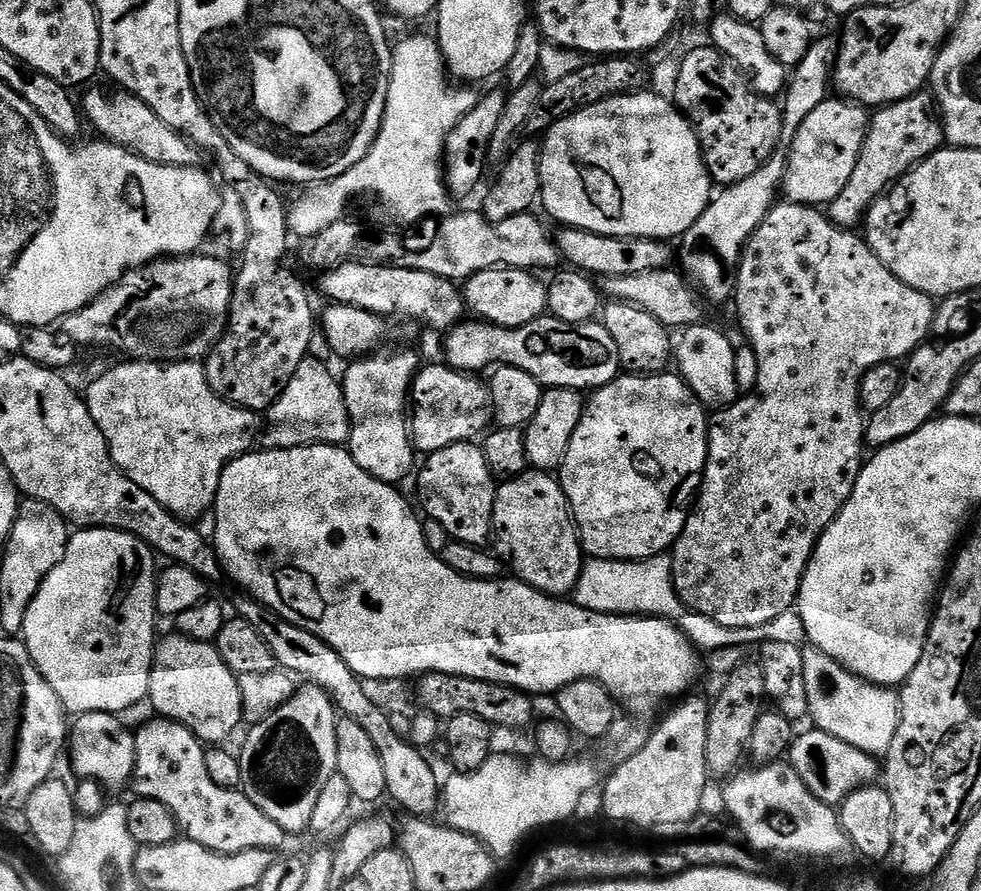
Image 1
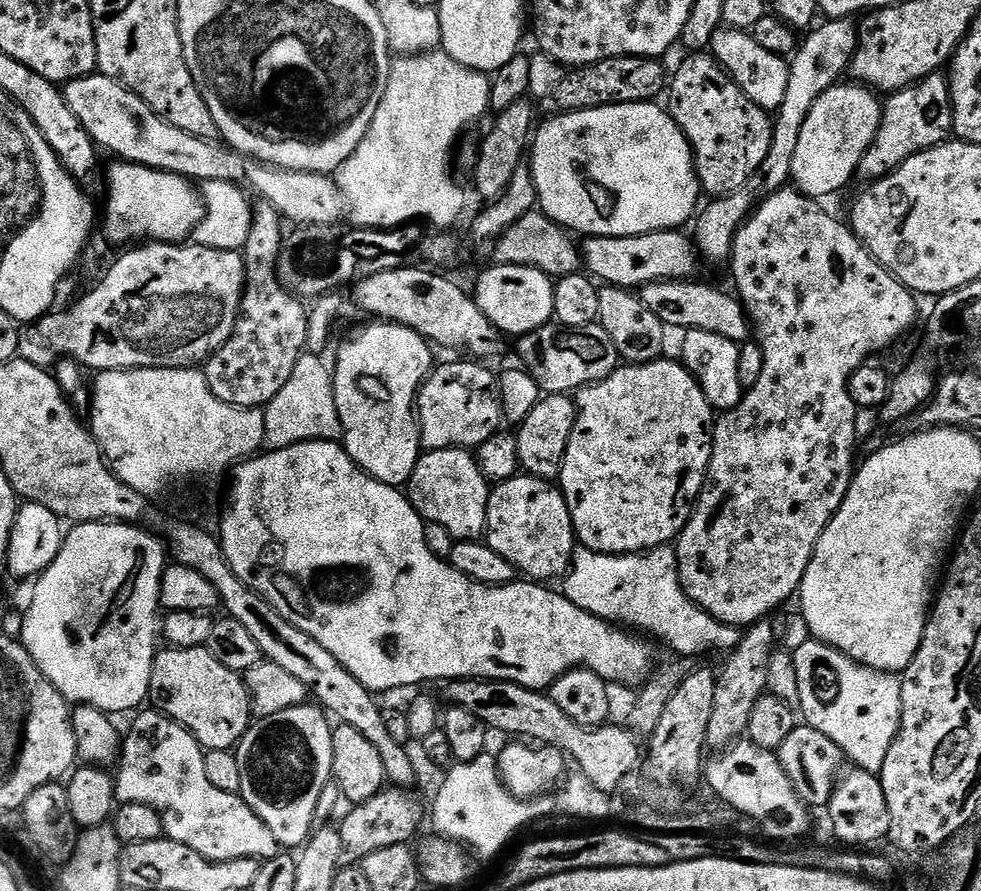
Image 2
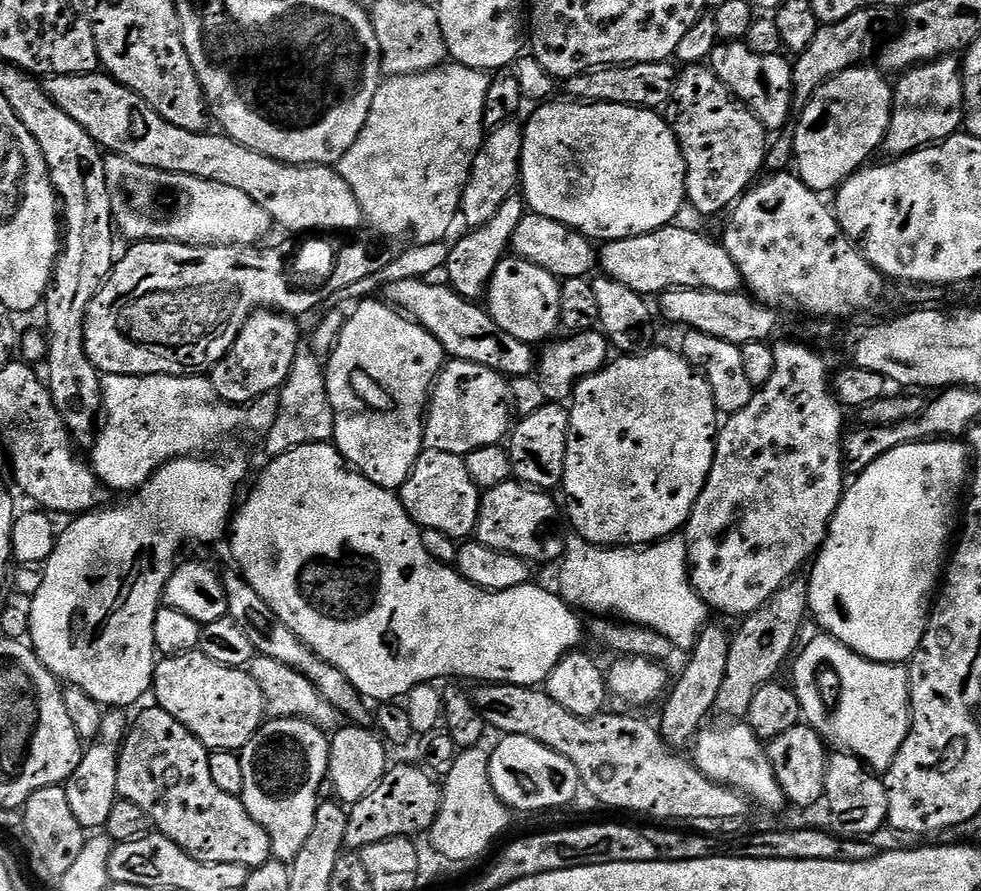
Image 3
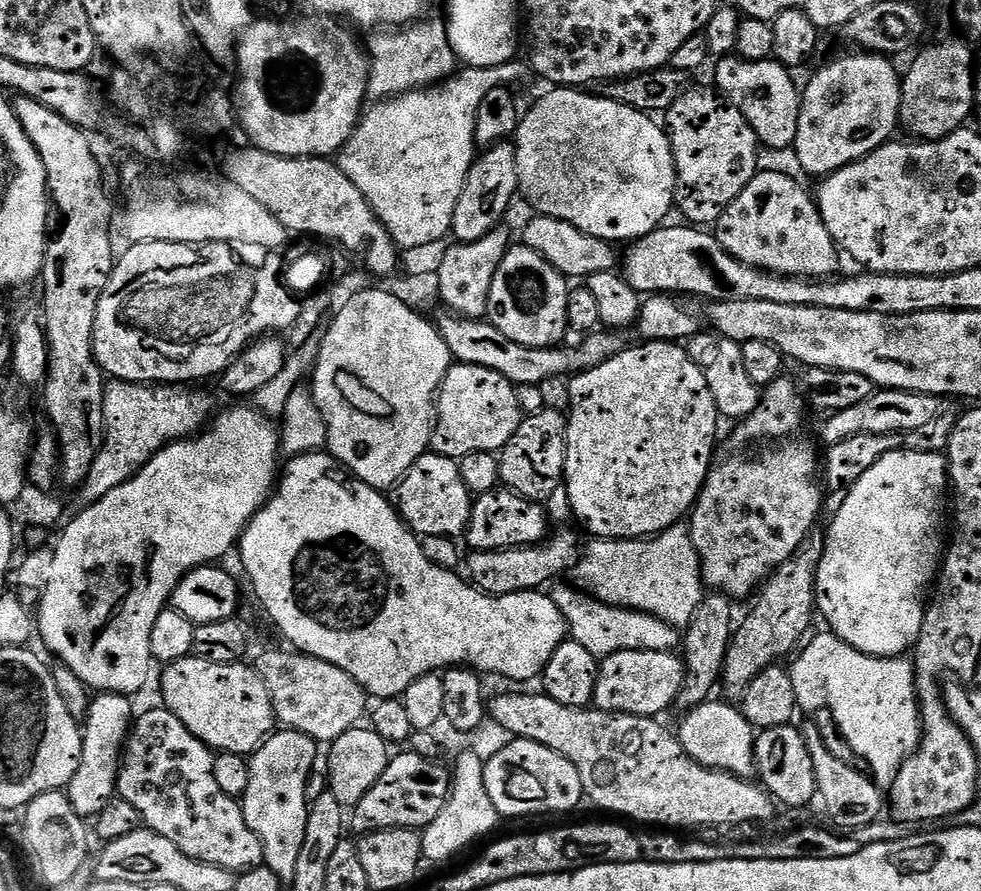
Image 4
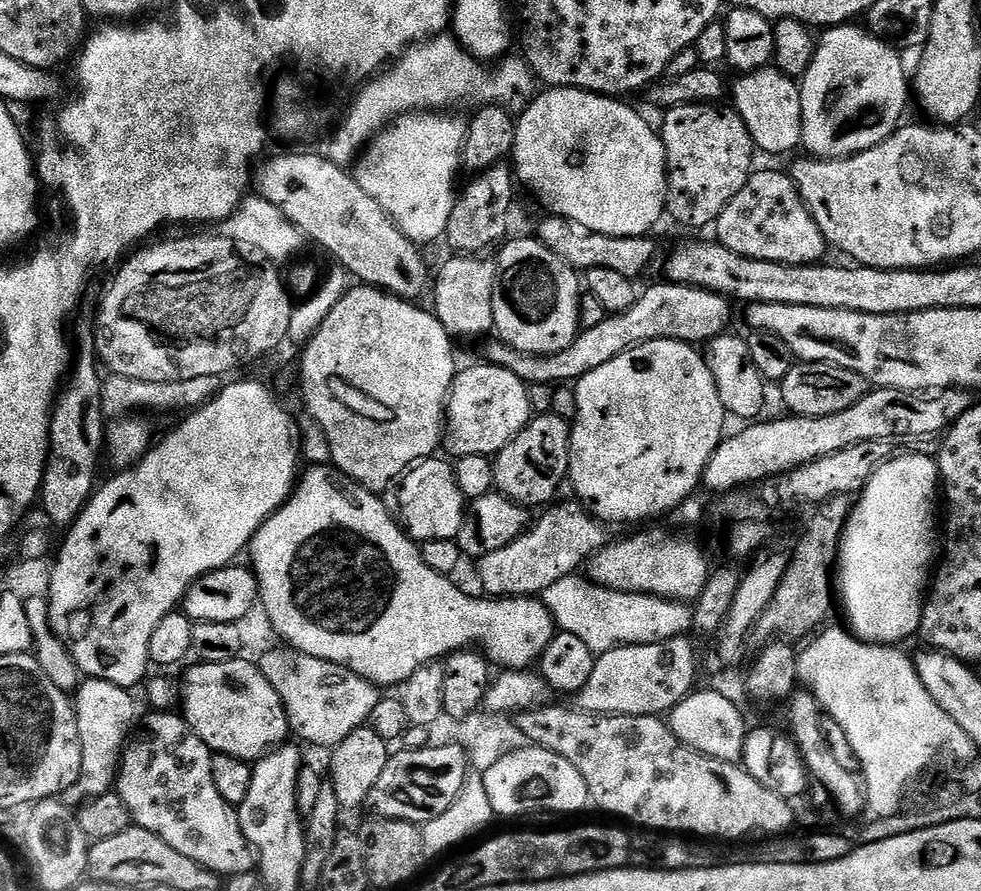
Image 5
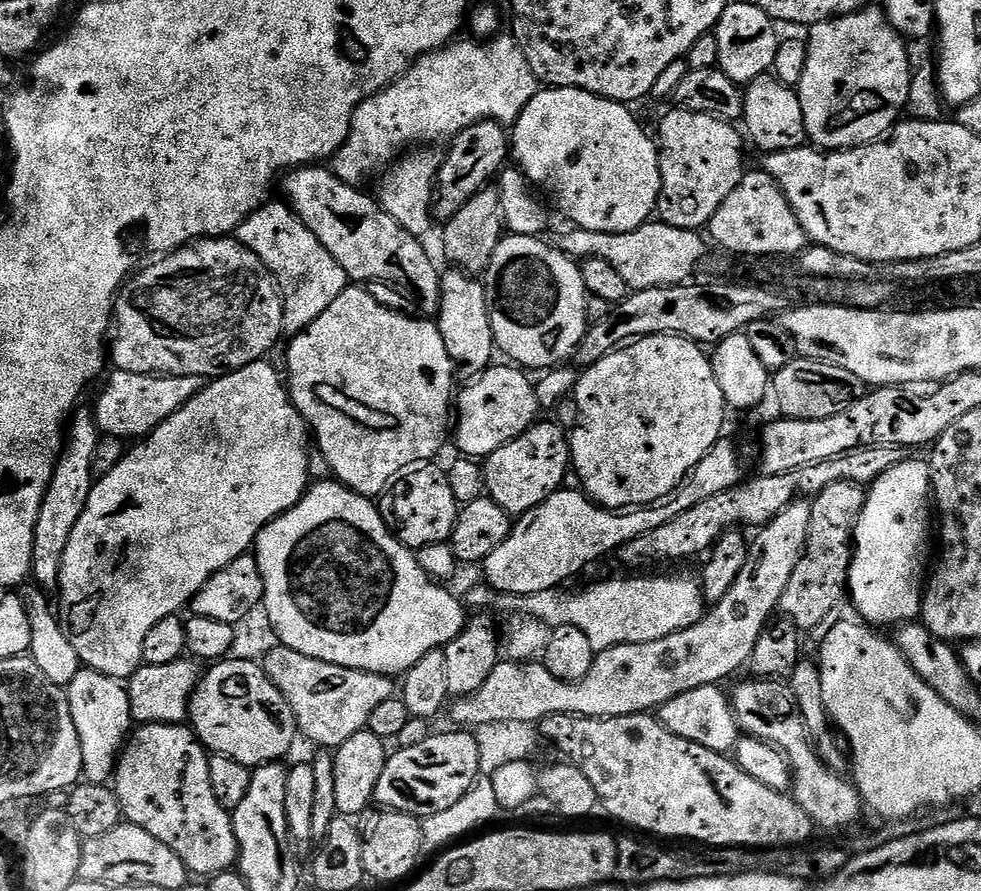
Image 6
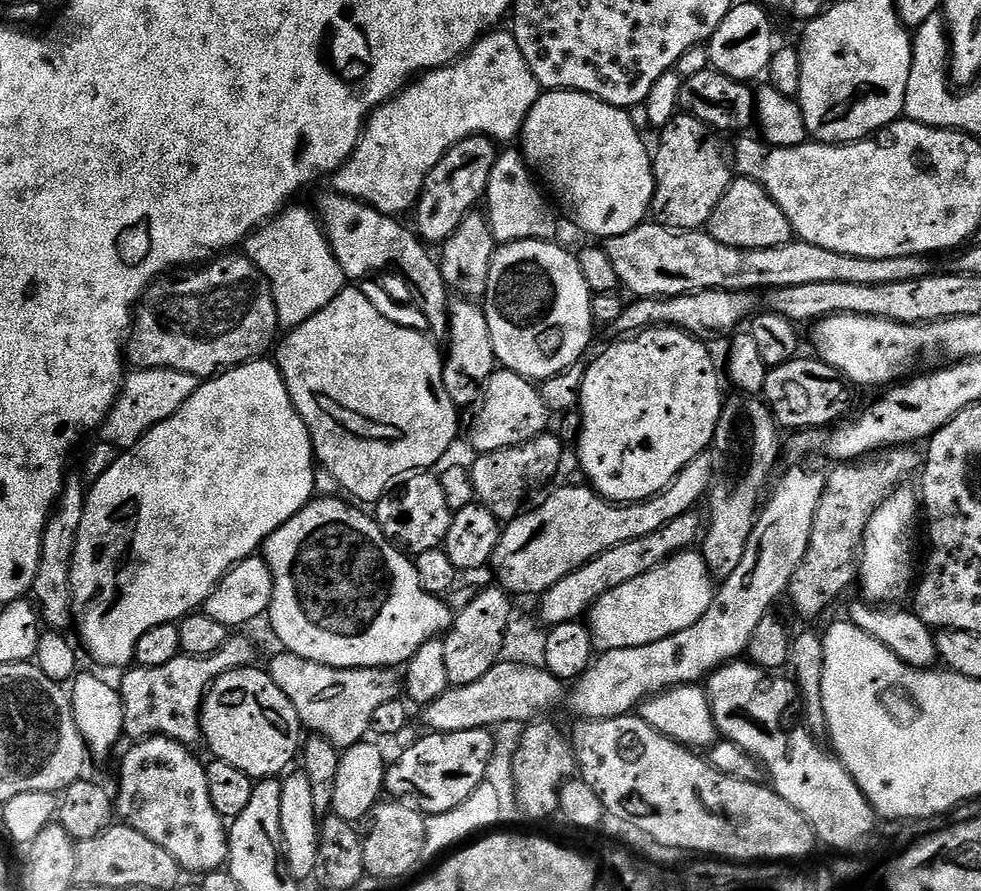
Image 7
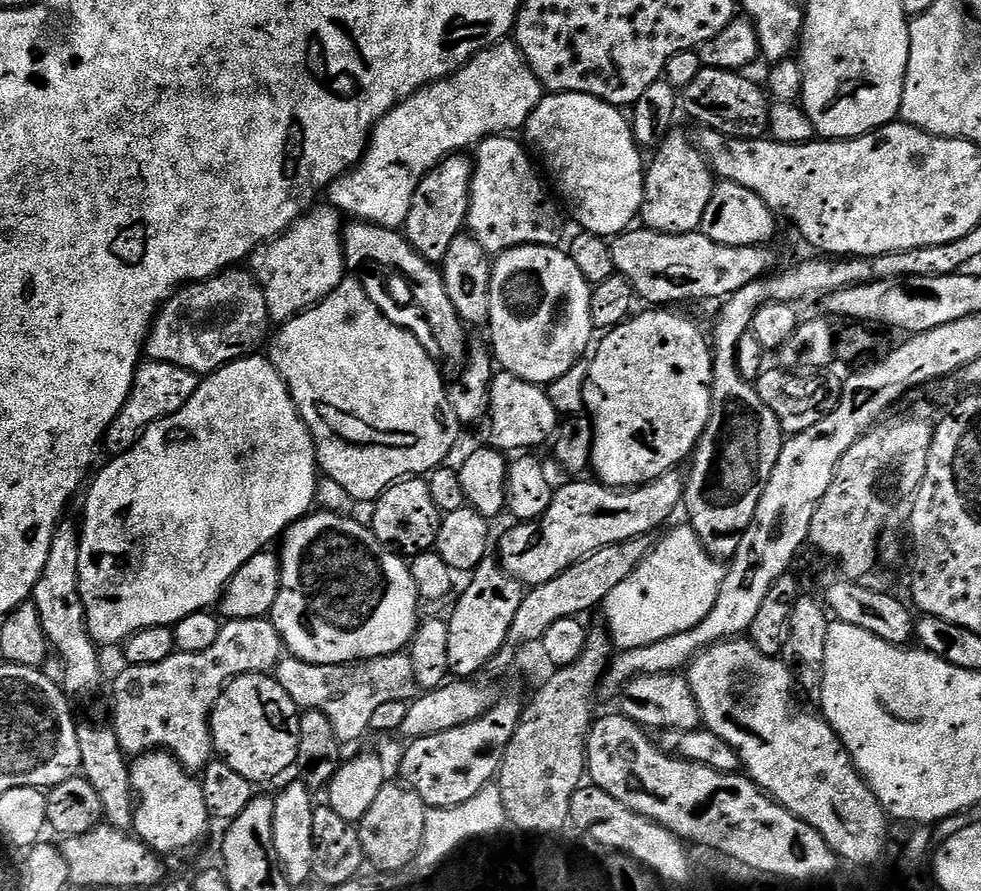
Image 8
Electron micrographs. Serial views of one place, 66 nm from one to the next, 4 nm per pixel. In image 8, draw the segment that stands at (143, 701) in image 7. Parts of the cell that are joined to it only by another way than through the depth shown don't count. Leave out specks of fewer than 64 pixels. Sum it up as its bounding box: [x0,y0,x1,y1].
[111,618,282,774]

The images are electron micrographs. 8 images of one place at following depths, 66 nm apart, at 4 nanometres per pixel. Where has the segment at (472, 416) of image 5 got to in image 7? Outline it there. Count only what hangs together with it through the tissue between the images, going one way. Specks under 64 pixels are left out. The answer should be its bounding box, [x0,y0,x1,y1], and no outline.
[472,370,550,453]

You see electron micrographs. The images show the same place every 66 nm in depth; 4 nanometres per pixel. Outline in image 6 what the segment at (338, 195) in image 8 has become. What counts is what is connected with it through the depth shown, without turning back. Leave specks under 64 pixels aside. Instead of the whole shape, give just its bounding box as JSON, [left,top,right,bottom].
[330,34,538,186]

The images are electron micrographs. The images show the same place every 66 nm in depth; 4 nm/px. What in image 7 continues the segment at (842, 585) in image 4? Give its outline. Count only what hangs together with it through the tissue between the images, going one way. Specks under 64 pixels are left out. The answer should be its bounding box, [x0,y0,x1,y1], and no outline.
[859,486,918,606]

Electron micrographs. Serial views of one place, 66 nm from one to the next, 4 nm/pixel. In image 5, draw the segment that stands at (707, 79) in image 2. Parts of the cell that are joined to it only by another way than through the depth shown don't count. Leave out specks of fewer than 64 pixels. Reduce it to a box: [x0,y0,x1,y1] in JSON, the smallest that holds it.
[662,104,754,228]

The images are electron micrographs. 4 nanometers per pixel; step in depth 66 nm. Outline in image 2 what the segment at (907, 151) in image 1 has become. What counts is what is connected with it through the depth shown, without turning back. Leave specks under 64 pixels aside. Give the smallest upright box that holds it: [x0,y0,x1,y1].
[859,74,952,182]

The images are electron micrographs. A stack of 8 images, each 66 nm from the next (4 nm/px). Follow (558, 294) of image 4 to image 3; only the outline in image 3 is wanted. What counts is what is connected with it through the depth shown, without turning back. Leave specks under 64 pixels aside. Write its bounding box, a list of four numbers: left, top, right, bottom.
[486,258,561,345]

